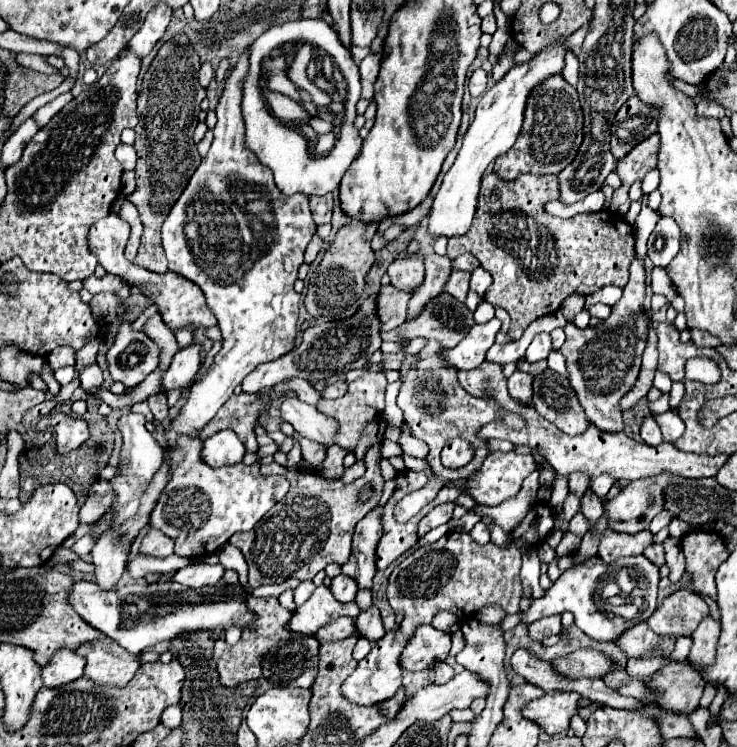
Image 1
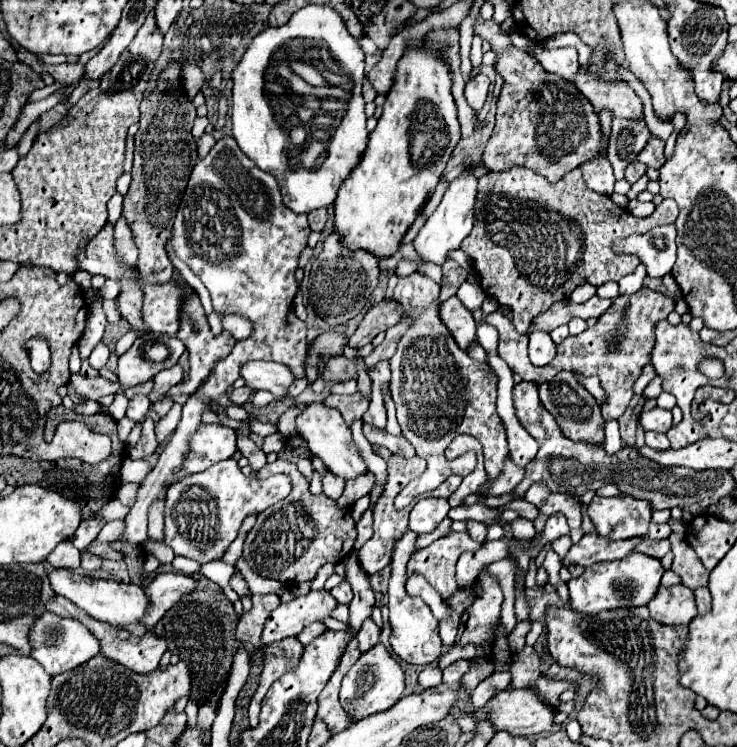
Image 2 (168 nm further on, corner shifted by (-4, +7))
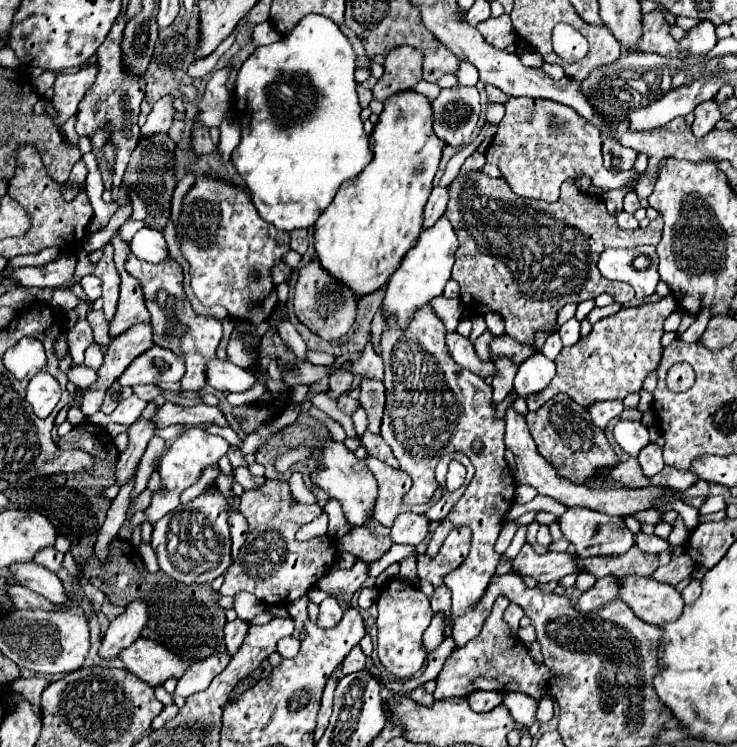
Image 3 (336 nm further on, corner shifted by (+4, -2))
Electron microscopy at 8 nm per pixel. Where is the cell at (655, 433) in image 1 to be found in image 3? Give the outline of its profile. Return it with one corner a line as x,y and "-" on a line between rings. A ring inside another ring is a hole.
648,444
640,450
638,454
638,462
642,466
642,472
646,478
656,476
658,472
662,472
664,468
664,460
662,460
662,448
656,444

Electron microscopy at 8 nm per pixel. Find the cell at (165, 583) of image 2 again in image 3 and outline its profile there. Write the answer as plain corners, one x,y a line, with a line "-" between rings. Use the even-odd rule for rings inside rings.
132,602
122,616
110,622
106,636
102,638
98,656
104,660
114,660
124,648
128,648
134,640
140,638
140,630
148,622
148,604

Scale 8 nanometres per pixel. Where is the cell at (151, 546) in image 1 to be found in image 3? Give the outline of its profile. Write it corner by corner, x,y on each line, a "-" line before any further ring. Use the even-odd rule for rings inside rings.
196,426
196,428
190,428
186,430
184,434
180,434
174,444
162,454
160,458
160,478
162,478
162,484
166,486
164,492
158,492
152,500
152,506
148,508
148,516
152,522
158,522
162,516
166,516
170,510
174,510
180,500
178,496
190,488
192,484
196,484
200,480
200,474
204,468
210,468
210,466
216,466
218,460
228,452
230,444
220,438
220,436
212,436
208,434
204,428

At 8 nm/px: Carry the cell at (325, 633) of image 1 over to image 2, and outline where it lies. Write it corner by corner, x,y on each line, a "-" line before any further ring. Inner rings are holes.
316,621
316,623
308,625
308,627
298,635
298,639
300,639
300,643
308,645
308,643
312,643
316,637
320,637
320,635
322,635
322,633
326,633
326,631
328,631
328,627
326,627
324,623

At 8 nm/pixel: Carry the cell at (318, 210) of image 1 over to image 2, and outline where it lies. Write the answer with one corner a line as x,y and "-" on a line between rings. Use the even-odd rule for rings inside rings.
320,207
320,209
314,209
314,211
308,213
308,221
310,221
312,231
322,231
324,225
326,225
326,219
328,219
328,209
326,207

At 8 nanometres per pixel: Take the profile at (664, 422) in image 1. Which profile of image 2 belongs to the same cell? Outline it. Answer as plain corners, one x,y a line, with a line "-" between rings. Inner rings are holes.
652,409
652,411
642,411
640,413
640,425
644,431
660,431
666,433
672,427
672,411
668,409

